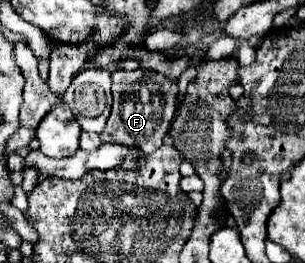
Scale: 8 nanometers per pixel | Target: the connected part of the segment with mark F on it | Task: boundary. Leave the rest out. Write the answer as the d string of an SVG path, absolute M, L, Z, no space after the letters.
M114 71L112 73L112 111L106 121L102 141L124 141L128 147L136 147L144 153L154 153L162 145L162 137L170 131L174 115L174 97L178 85L166 81L160 73L136 71Z

